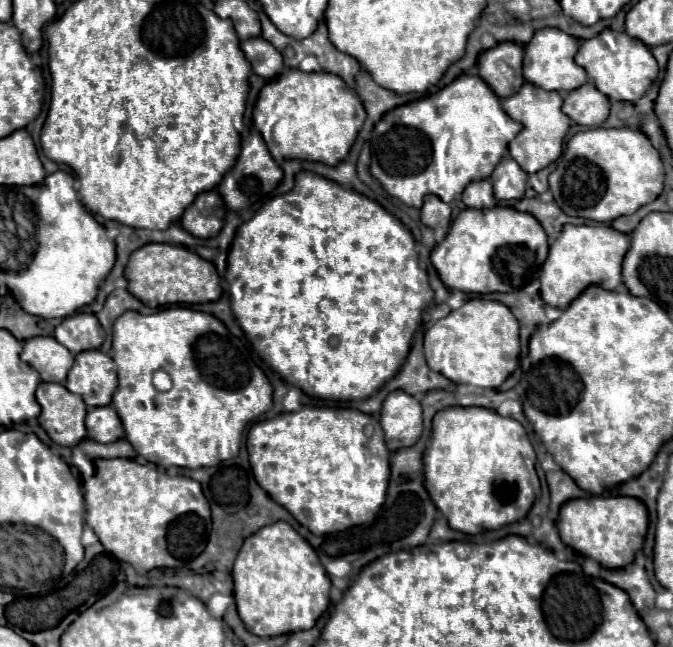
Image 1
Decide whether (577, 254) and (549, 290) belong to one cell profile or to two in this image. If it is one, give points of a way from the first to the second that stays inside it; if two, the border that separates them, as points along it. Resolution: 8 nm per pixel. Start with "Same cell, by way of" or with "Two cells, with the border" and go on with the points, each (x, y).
Same cell, by way of (549, 273), (546, 289)

